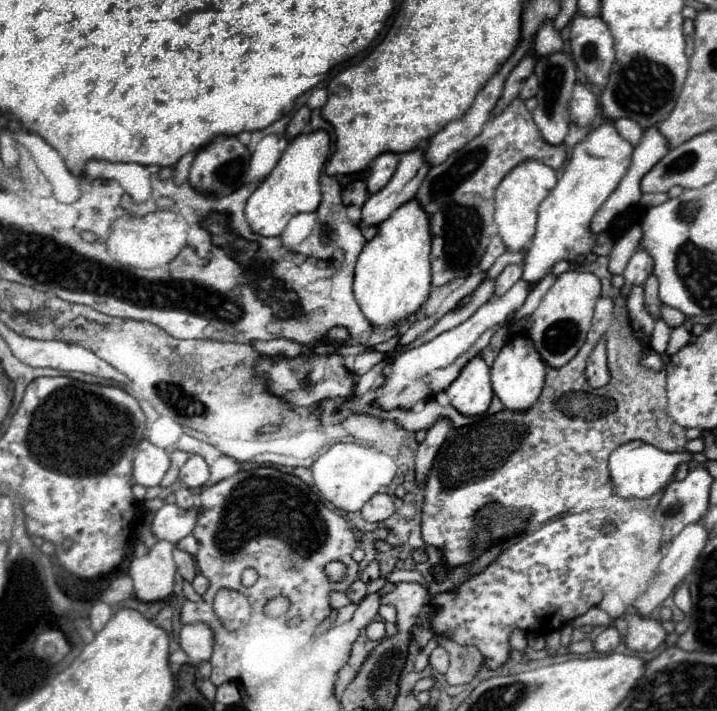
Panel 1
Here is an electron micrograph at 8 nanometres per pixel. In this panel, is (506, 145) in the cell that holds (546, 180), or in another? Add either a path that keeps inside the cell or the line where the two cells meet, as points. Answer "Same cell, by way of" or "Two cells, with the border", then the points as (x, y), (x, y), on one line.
Two cells, with the border (495, 233), (495, 191), (498, 184), (500, 184), (504, 176), (512, 168), (521, 164), (524, 160), (534, 159), (544, 162), (544, 164), (559, 172)

